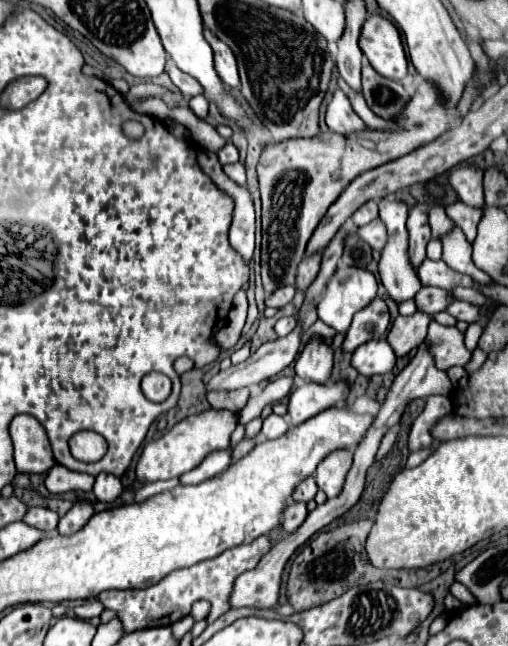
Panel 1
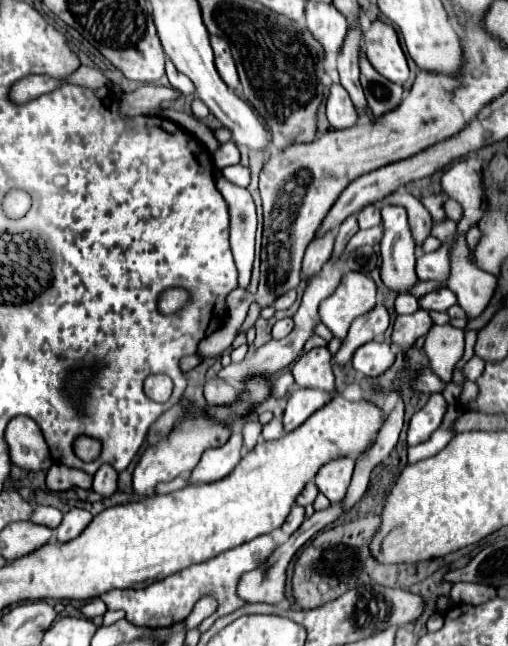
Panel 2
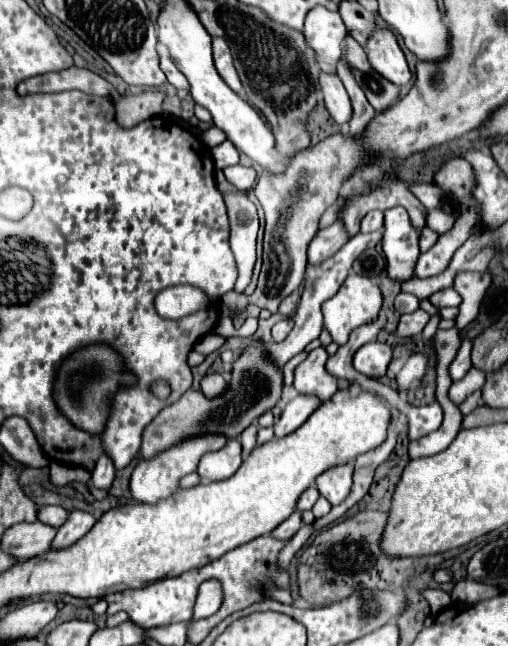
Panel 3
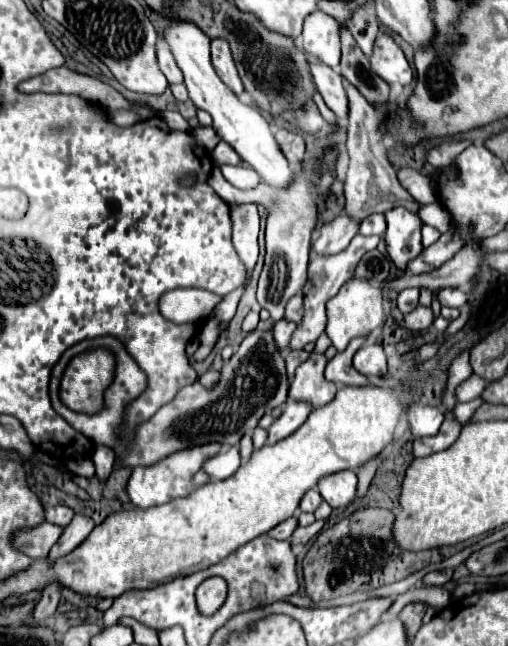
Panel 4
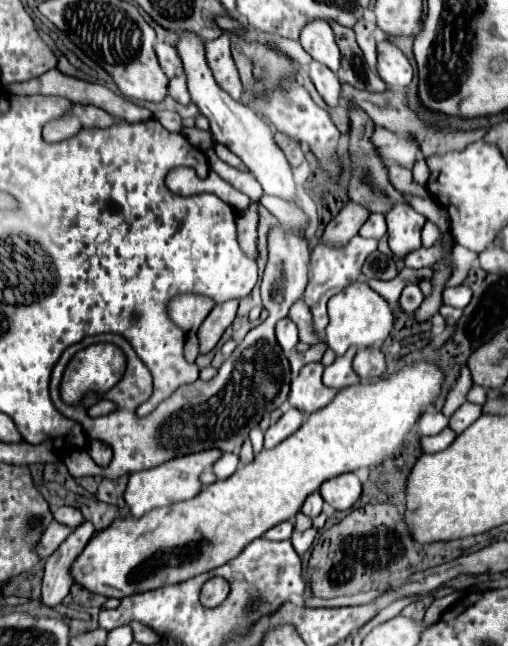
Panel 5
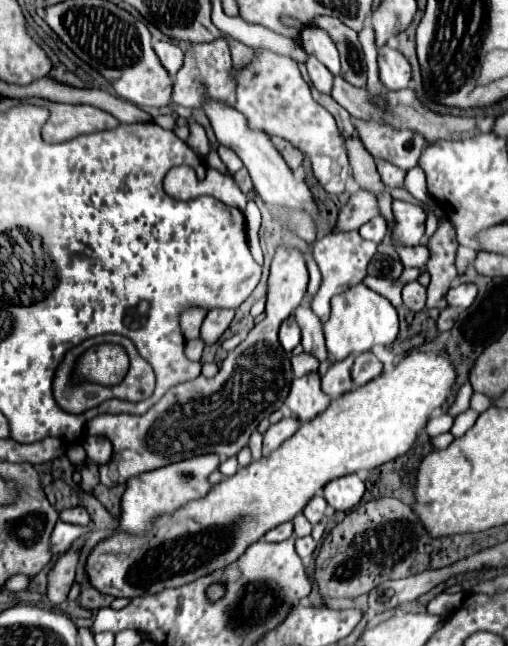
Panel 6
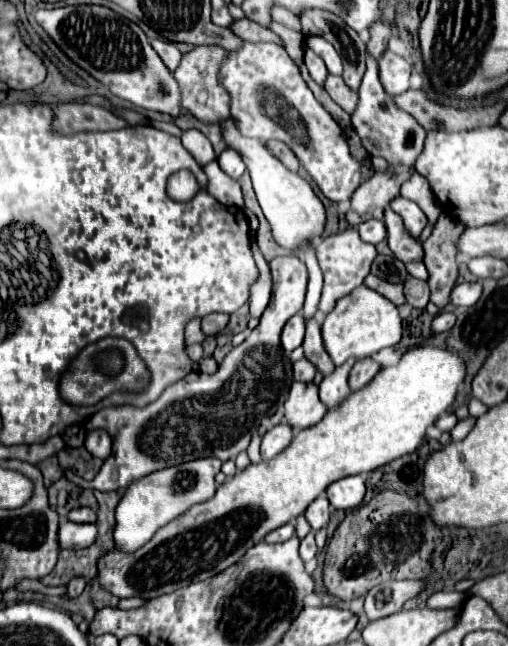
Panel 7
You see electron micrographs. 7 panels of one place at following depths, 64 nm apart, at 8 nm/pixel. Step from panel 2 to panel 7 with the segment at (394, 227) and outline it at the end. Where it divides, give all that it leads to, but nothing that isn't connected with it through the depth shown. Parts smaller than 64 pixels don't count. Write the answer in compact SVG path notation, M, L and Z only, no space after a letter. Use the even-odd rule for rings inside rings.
M398 196L396 200L392 200L390 208L392 208L396 214L402 216L404 226L408 228L408 232L412 232L412 236L418 238L420 232L422 232L422 228L424 228L426 222L428 222L428 220L426 220L426 214L422 212L422 208L420 208L414 200L408 200L408 198L404 198L404 196Z

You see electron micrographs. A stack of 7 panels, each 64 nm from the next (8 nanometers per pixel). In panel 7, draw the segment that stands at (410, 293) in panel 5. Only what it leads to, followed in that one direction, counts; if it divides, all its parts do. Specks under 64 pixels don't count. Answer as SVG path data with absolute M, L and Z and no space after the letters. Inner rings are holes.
M408 278L404 284L404 296L406 302L414 308L426 308L428 300L430 300L430 288L426 280L416 280L416 278Z

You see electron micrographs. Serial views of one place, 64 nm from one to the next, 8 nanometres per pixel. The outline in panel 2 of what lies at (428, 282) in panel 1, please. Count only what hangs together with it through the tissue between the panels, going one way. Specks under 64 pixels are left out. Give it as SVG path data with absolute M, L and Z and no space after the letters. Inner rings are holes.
M442 242L436 252L422 254L416 260L418 280L440 280L444 282L450 274L450 242Z

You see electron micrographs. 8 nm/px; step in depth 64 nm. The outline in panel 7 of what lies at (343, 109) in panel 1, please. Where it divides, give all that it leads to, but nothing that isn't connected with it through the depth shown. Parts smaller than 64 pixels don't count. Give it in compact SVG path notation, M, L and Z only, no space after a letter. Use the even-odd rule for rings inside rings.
M306 48L306 54L304 54L304 62L306 62L306 68L308 68L308 72L310 72L310 76L322 86L322 82L324 82L324 76L328 74L328 70L326 70L326 64L324 64L324 60L316 54L316 52L312 52L310 48Z

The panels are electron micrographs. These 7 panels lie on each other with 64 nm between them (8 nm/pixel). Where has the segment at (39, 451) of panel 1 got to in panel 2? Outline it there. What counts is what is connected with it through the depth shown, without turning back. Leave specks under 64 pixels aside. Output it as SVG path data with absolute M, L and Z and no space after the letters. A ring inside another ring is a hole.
M16 416L8 422L4 440L10 450L10 458L24 470L48 470L52 466L48 446L40 428L28 416Z

